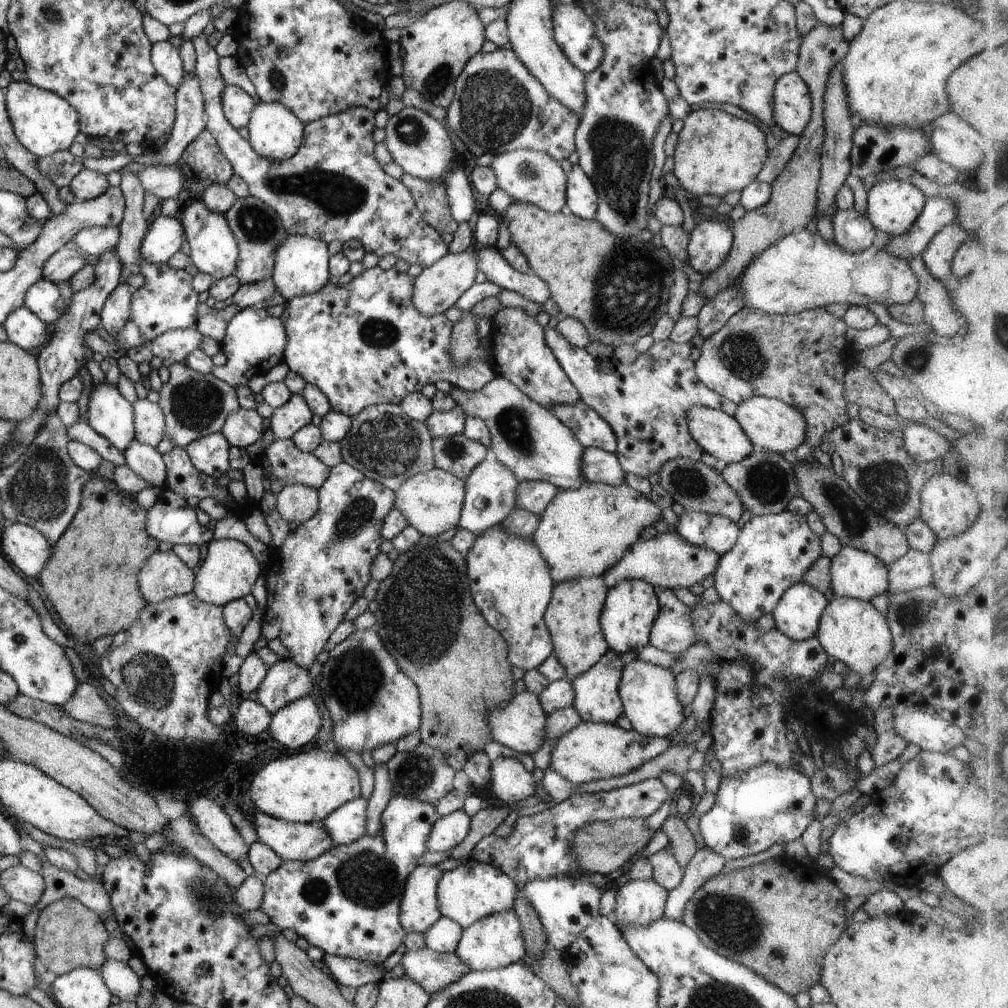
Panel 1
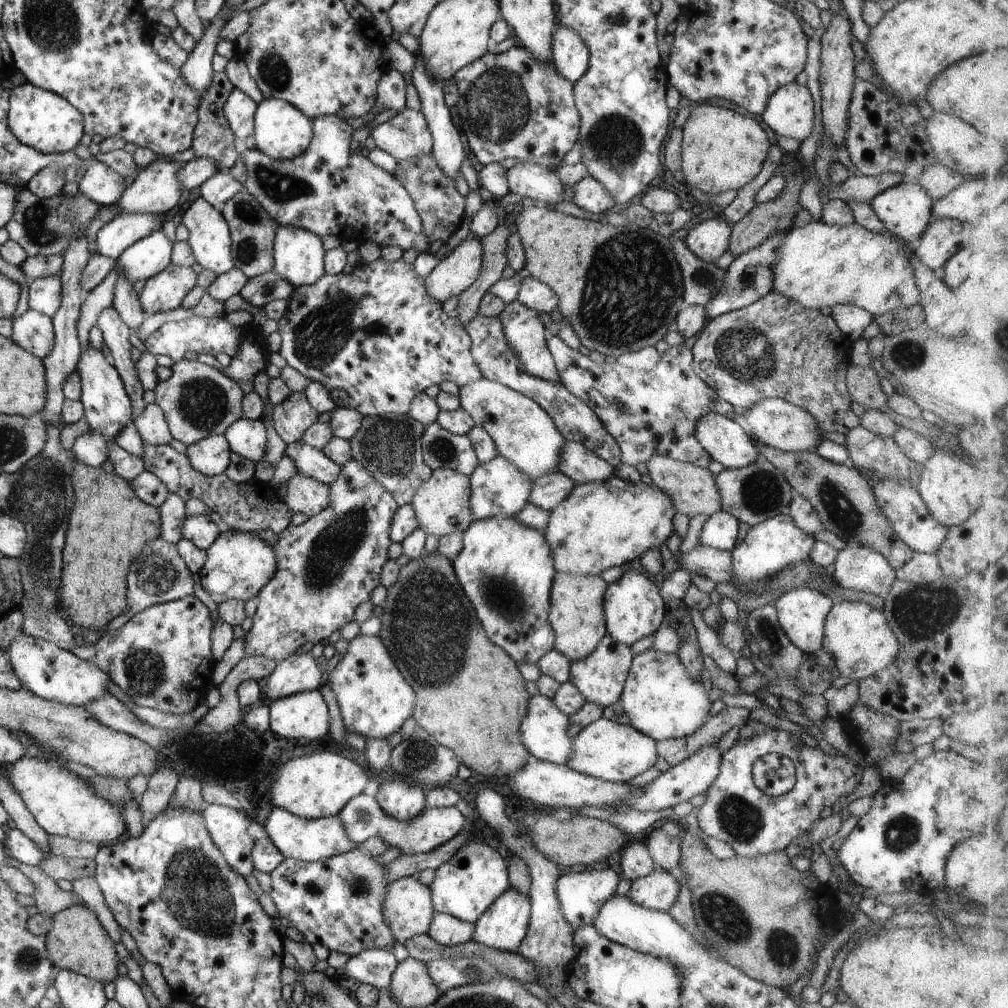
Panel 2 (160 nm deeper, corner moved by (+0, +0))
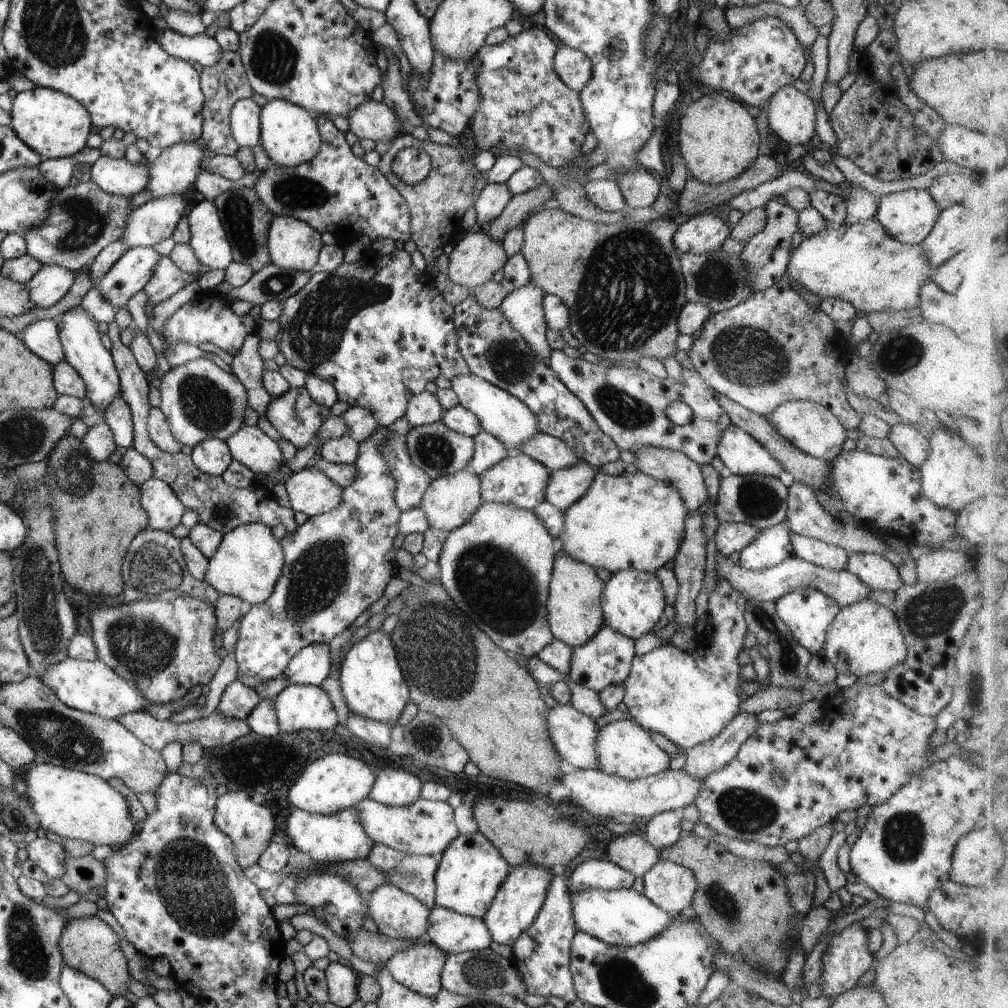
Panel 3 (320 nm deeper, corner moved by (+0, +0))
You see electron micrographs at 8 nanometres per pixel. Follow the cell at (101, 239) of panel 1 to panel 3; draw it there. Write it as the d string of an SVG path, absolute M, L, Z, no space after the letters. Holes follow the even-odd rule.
M184 193L149 200L133 210L127 230L121 236L130 247L153 247L161 240L172 237L172 232L188 210Z

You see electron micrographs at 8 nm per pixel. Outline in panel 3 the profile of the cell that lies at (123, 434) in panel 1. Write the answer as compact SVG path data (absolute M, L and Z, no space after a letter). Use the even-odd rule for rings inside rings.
M73 307L61 314L56 323L61 343L64 345L65 361L80 373L87 386L85 402L88 402L90 412L105 414L105 408L121 392L121 379L112 353L104 347L100 339L98 322L87 313L86 309Z

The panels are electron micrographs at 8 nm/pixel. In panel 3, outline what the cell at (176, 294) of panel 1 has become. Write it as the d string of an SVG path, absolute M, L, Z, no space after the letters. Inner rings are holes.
M162 256L154 269L153 278L146 284L144 291L148 300L155 306L195 280L198 280L198 277L180 270L170 256Z

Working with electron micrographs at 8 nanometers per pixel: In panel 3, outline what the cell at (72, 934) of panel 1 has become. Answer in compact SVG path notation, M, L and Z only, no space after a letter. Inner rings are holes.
M97 916L83 920L70 918L60 945L66 966L78 969L94 980L101 981L115 997L122 997L124 992L128 992L126 982L130 980L130 974L128 974L126 956L120 950L118 936L112 932L112 928L106 922L102 922Z

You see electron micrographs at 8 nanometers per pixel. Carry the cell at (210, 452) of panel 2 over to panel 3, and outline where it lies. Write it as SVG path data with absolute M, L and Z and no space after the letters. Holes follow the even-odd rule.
M206 439L194 446L191 460L204 474L220 477L233 461L227 442L220 439Z

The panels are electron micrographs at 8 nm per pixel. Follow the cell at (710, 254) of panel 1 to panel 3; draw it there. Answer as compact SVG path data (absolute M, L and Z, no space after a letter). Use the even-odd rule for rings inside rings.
M697 213L680 222L673 243L682 254L699 255L720 249L729 234L730 228L718 216Z

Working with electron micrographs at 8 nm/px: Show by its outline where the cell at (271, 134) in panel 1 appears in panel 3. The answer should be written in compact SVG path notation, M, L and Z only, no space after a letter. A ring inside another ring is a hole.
M274 99L261 108L260 120L260 144L277 165L297 167L312 160L319 153L321 136L316 118L312 118L305 108L287 100Z

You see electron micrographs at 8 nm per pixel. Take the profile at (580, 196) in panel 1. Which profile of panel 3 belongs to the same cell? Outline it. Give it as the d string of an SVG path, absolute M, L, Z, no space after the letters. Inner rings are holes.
M592 179L583 184L583 189L586 196L599 209L620 212L624 207L627 207L625 198L616 181Z

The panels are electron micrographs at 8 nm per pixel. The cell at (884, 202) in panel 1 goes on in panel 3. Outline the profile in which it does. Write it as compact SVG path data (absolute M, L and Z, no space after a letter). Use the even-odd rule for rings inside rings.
M910 189L883 195L880 198L875 217L882 225L882 228L885 228L887 236L894 237L907 245L918 245L934 228L941 211L928 191Z

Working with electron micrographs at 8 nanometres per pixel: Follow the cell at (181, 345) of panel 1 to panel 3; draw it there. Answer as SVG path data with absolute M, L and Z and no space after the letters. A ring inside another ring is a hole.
M209 289L208 291L201 290L189 302L178 308L168 318L164 330L158 332L157 335L165 338L164 351L168 345L174 343L190 343L211 349L218 346L234 356L243 345L245 338L256 333L257 329L258 325L248 313L236 315L230 309L230 302L224 292L220 289Z

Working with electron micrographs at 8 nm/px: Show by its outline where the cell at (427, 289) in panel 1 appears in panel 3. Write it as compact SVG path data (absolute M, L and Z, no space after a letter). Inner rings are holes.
M476 228L454 243L447 275L454 284L474 288L492 279L506 262L508 256L502 241Z

